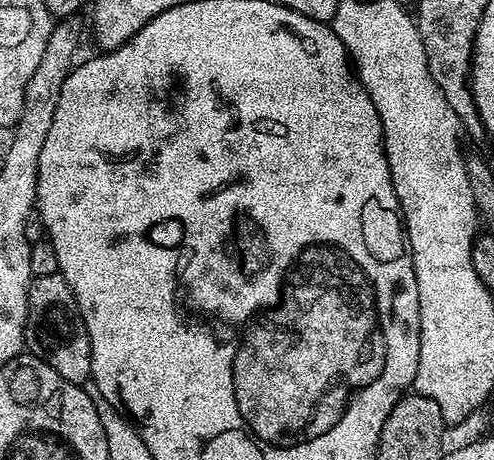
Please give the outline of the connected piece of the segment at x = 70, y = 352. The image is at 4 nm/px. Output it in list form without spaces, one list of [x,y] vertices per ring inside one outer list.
[[[59,273],[51,276],[39,276],[29,283],[27,300],[29,315],[25,321],[25,350],[33,357],[43,360],[63,380],[80,386],[92,379],[91,340],[87,328],[81,319],[79,304],[63,276]]]

